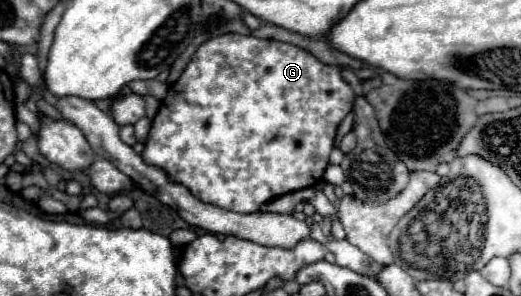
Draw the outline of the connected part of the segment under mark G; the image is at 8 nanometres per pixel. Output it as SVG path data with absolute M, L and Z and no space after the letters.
M245 35L213 37L197 49L197 53L193 55L189 65L185 67L179 81L169 87L169 93L163 99L159 113L155 115L155 129L151 127L151 133L145 141L145 149L143 149L141 157L151 165L163 167L173 181L183 183L201 201L217 205L221 209L237 211L237 213L253 213L253 211L259 211L259 205L273 201L281 195L287 195L291 191L311 187L323 177L323 171L329 163L329 153L333 149L333 139L335 139L337 127L345 119L345 115L351 111L353 95L355 95L353 89L341 79L339 67L325 65L325 63L317 61L311 53L307 53L295 45L281 43L281 41L265 41L265 39L257 39L253 35L251 37L245 37Z

